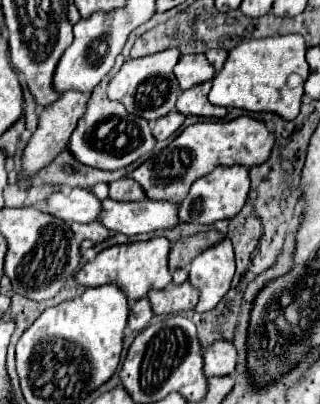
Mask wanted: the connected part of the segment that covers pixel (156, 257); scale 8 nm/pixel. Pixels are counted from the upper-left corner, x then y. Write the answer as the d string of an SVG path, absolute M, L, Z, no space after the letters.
M153 238L147 242L133 242L133 244L119 244L105 248L97 254L95 260L87 262L77 274L75 282L89 288L89 286L103 286L115 284L123 290L129 304L143 298L151 288L161 290L171 282L171 272L167 268L167 254L169 254L169 240L167 238Z

